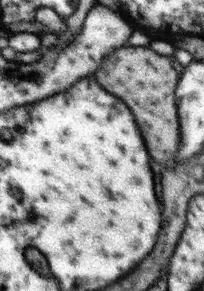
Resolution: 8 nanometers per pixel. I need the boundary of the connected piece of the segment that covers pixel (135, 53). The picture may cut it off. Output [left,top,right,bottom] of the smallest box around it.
[95,47,181,163]

